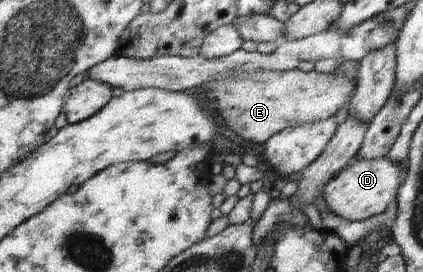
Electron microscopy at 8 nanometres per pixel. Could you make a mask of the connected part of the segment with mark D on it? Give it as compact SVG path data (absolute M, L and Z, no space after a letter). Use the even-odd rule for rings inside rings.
M357 157L325 185L322 195L327 209L334 215L350 221L364 221L388 209L392 200L397 199L399 187L404 183L405 177L406 168L392 163L387 157L373 160Z

